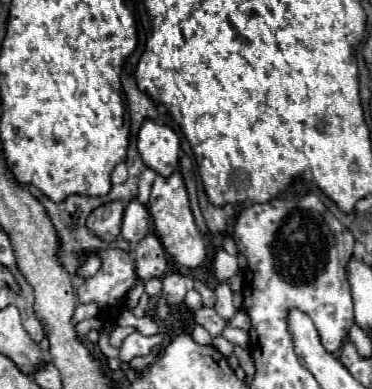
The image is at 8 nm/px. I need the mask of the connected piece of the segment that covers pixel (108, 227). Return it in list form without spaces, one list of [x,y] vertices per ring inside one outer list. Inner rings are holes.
[[[107,202],[99,208],[95,208],[91,214],[89,214],[89,220],[87,220],[87,228],[97,234],[101,240],[105,242],[113,242],[115,236],[119,234],[121,230],[121,220],[123,220],[123,202]]]

